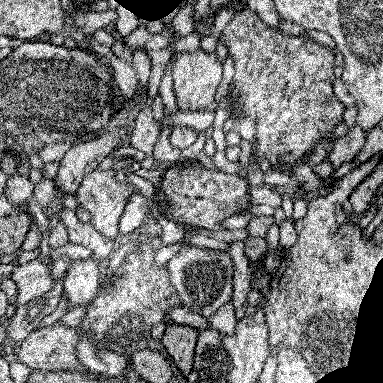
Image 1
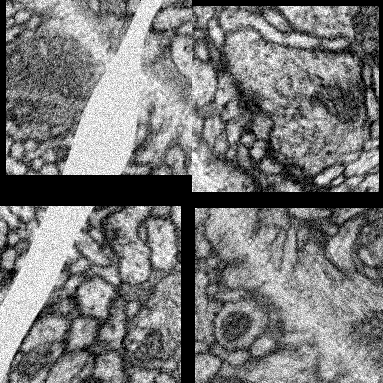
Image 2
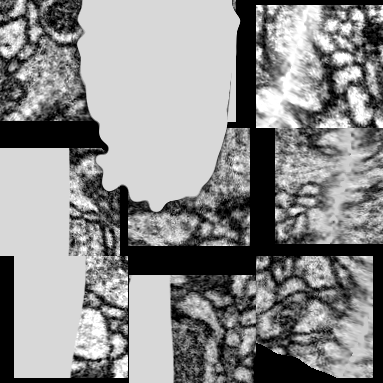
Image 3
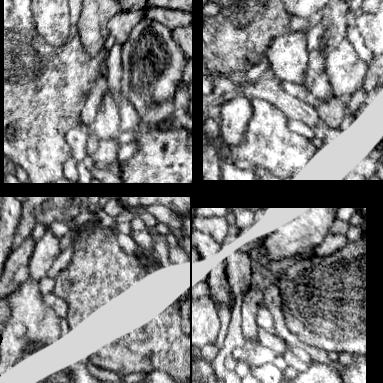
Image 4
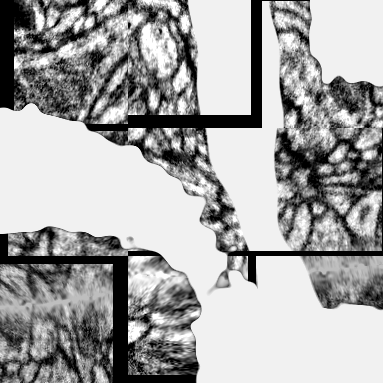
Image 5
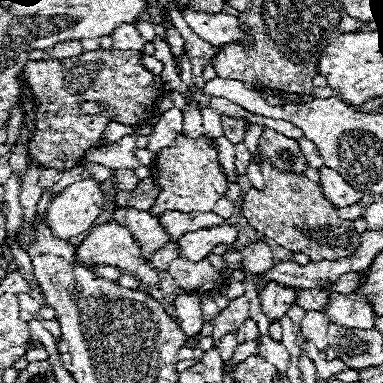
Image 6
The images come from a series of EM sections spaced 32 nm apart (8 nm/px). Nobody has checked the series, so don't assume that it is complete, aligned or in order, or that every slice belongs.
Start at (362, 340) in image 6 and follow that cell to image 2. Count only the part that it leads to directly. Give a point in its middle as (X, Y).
(26, 379)

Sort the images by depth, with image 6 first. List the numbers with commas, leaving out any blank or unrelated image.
6, 5, 2, 3, 1, 4

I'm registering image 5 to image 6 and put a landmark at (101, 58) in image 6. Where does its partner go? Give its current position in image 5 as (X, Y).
(364, 116)

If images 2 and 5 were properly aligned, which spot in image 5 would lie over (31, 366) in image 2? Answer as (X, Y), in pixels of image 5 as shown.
(14, 327)

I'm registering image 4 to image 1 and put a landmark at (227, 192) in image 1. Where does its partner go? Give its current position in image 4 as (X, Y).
(143, 178)

